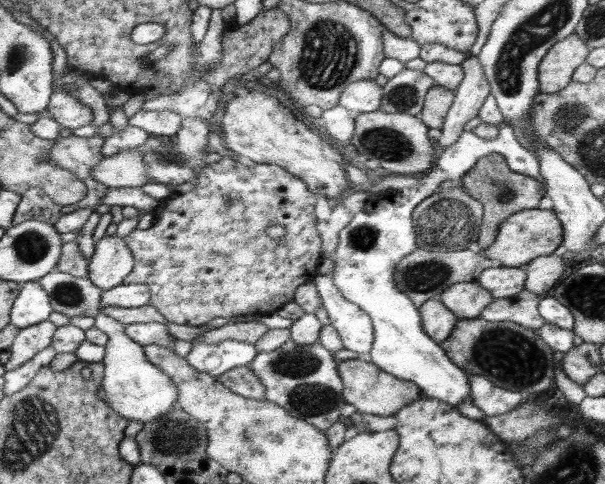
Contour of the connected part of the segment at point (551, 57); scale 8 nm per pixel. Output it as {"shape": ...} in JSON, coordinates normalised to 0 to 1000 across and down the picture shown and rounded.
{"shape":[[[952,66],[916,89],[891,126],[888,161],[893,190],[914,194],[936,180],[949,145],[967,128],[972,110],[969,87]]]}

